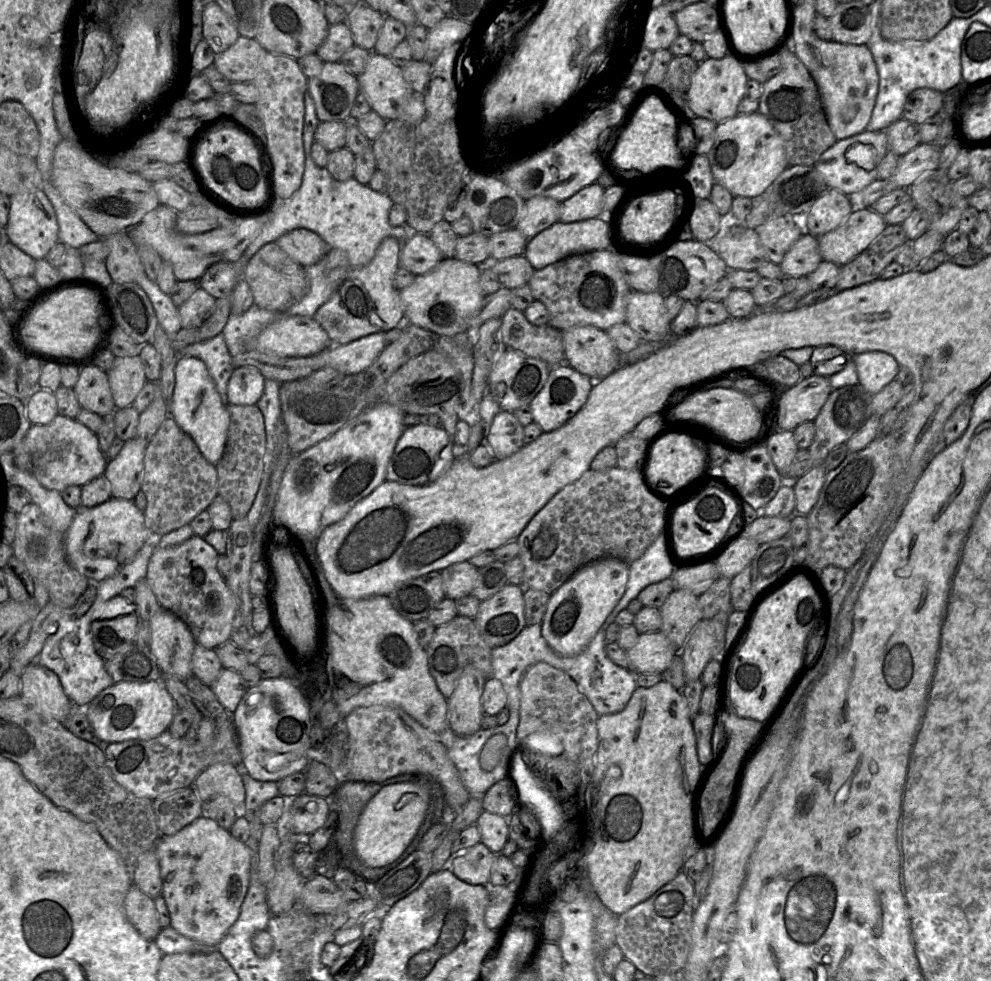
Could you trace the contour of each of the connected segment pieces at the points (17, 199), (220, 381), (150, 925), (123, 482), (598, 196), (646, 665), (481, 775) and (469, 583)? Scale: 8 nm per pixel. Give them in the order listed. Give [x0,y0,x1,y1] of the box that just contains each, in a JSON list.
[[6,189,59,260],[178,333,234,405],[124,885,161,940],[103,438,147,500],[559,183,605,223],[627,631,677,673],[439,725,511,796],[441,561,478,601]]

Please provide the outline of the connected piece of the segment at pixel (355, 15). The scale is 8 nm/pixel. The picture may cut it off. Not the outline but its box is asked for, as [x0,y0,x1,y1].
[346,3,387,51]

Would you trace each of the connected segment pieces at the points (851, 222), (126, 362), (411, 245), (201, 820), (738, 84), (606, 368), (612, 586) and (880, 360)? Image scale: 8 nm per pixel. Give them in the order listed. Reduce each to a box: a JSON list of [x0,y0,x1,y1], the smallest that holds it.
[[817,208,886,266],[107,356,147,409],[399,232,443,276],[156,816,251,948],[686,55,747,124],[562,326,620,381],[541,558,629,657],[855,351,899,395]]

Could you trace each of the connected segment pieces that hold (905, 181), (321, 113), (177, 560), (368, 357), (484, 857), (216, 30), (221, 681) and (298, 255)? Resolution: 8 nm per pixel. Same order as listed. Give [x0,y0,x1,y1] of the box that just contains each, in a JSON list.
[[889,143,941,189],[308,62,360,122],[145,535,236,649],[329,332,387,376],[451,842,496,886],[203,1,239,55],[210,668,247,713],[275,229,328,267]]

